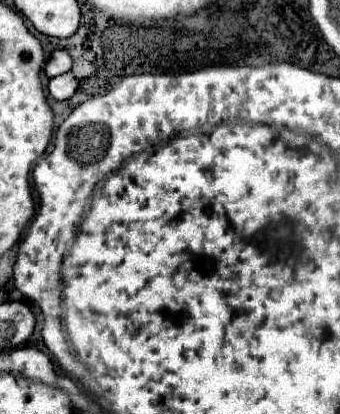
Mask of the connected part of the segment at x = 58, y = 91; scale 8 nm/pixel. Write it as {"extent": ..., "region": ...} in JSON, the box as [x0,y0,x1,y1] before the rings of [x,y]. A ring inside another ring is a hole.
{"extent":[49,73,77,101],"region":[[[63,73],[49,81],[49,93],[57,101],[69,99],[75,93],[75,89],[77,89],[77,79],[73,73]]]}

